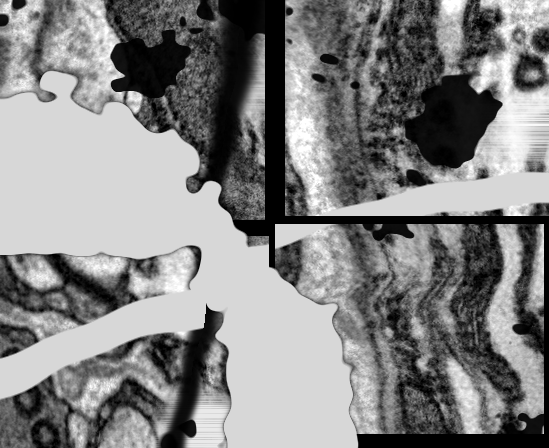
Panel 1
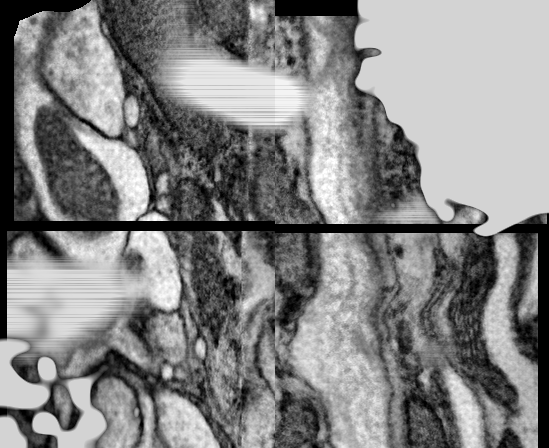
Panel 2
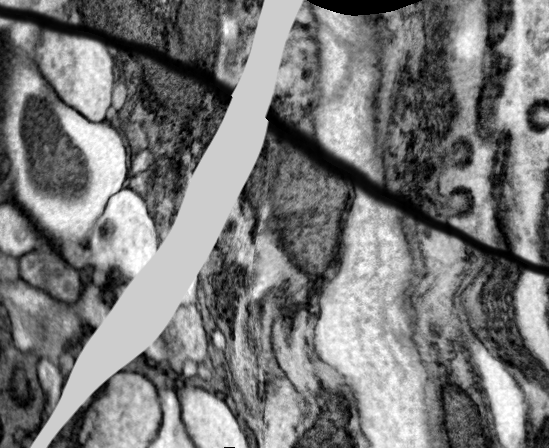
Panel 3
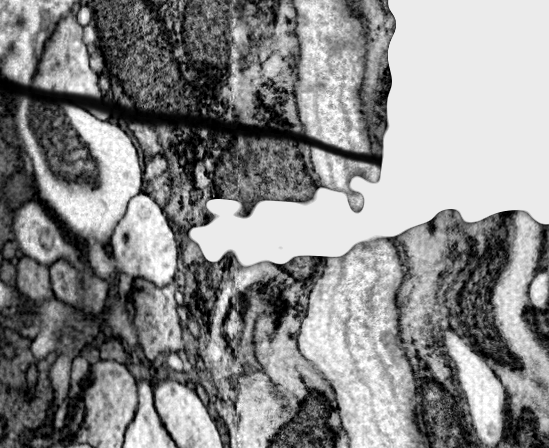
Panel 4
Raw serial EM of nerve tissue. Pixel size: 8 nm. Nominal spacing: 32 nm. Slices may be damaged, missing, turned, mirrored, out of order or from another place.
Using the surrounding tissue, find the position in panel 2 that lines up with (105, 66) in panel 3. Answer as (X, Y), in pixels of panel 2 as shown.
(114, 81)

